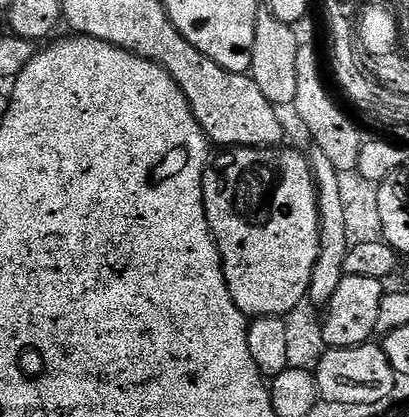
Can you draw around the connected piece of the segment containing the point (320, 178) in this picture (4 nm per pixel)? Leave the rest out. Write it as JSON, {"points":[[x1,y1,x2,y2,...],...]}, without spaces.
{"points":[[314,149,309,152,308,158,310,168,314,174,314,184,318,194,318,216,320,217,320,249,316,257,316,265,312,269,312,281,308,292,309,302,314,302,318,309,325,308,326,304,332,301,332,293,336,293,336,288,340,286,340,281,346,275,344,261,348,257,351,243,346,236,345,226,350,215,346,211,342,202,336,165,332,165,332,160,325,153]]}

